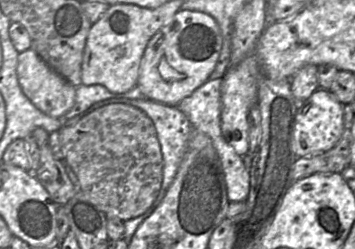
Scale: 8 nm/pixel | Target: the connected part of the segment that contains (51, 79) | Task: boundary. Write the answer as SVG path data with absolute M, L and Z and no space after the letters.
M33 49L18 54L17 76L23 93L44 114L60 119L73 107L76 87L45 63Z

